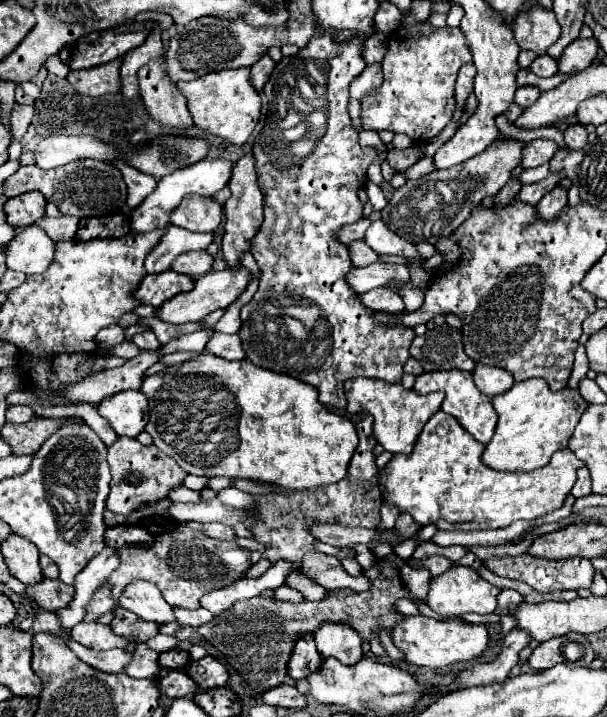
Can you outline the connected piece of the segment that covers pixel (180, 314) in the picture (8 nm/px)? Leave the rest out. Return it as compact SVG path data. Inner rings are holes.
M245 267L239 269L223 269L223 271L211 271L207 275L201 275L195 281L195 289L187 291L187 293L179 293L173 299L169 299L167 303L161 305L159 309L159 317L167 323L191 323L191 321L203 321L209 313L217 311L217 309L225 309L229 307L249 285L251 281L251 273Z

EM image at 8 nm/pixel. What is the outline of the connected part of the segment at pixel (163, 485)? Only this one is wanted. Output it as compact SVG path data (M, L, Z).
M119 437L107 455L113 479L111 479L111 493L107 497L107 509L121 515L131 515L145 505L155 505L161 499L169 497L169 491L183 485L187 473L171 459L163 455L155 445L141 445L137 439Z

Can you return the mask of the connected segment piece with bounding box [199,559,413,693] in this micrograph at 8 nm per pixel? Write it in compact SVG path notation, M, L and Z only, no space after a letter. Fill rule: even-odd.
M377 559L371 569L363 571L363 575L371 583L367 591L355 593L351 589L333 589L327 591L327 597L317 603L277 601L273 589L263 591L257 597L237 601L231 609L215 615L209 623L203 623L199 627L199 633L225 655L227 663L235 667L235 671L251 685L255 693L269 691L285 683L287 663L297 639L301 639L301 635L313 635L321 623L347 623L359 633L363 643L369 643L371 637L379 637L381 629L391 633L395 623L401 623L405 619L405 615L395 609L395 603L401 597L413 599L413 595L403 583L401 571L397 567L391 567L391 563L385 559Z

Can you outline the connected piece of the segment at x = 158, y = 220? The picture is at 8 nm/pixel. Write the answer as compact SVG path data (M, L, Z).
M203 159L203 161L199 161L191 167L173 171L171 175L159 179L157 189L137 209L129 211L131 231L133 233L145 233L145 231L153 231L157 227L167 227L171 211L181 203L181 199L185 195L191 195L191 193L197 193L197 195L203 195L203 197L215 195L217 191L221 191L229 183L231 169L233 169L233 163L227 161L227 159Z

